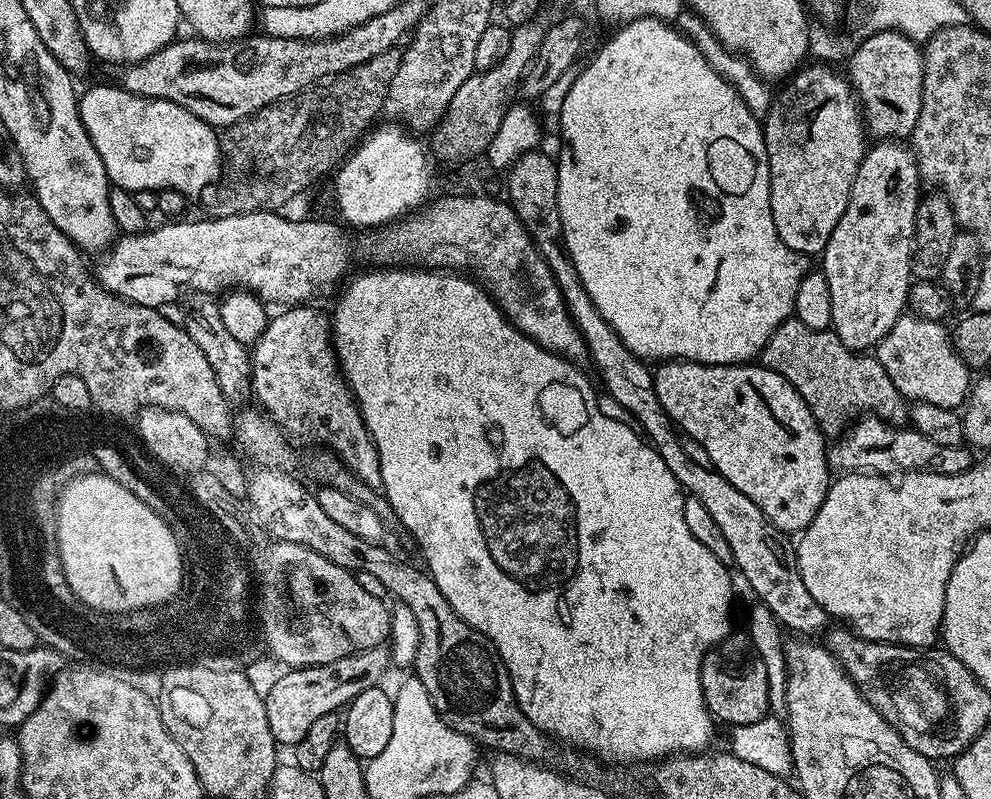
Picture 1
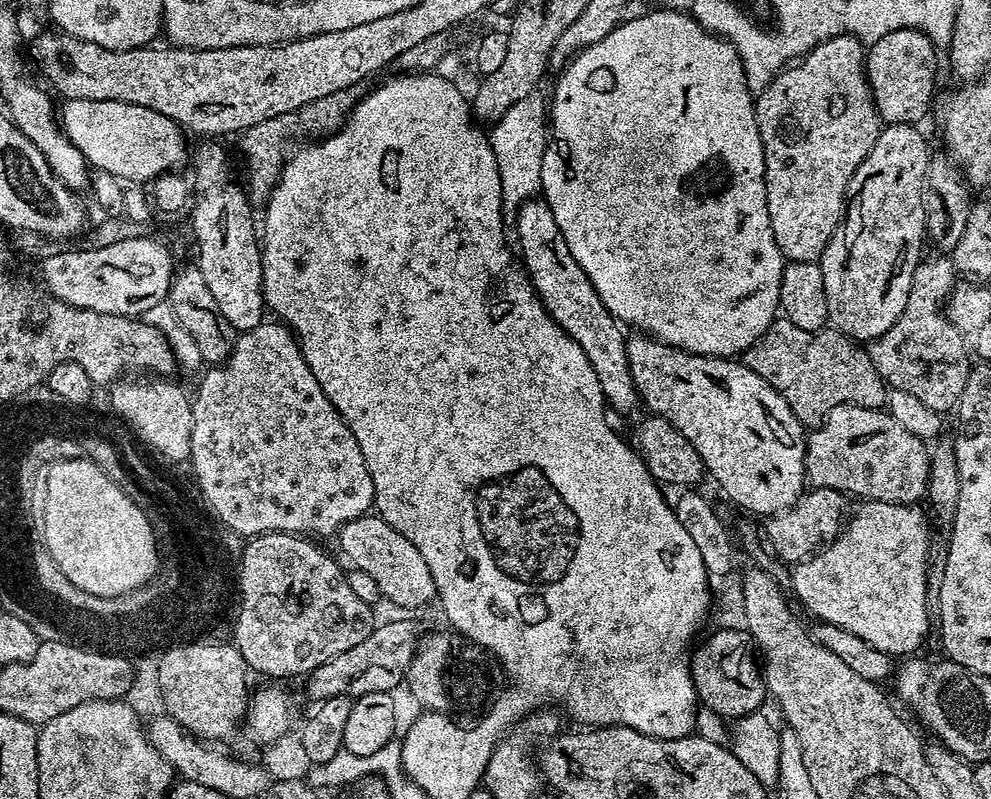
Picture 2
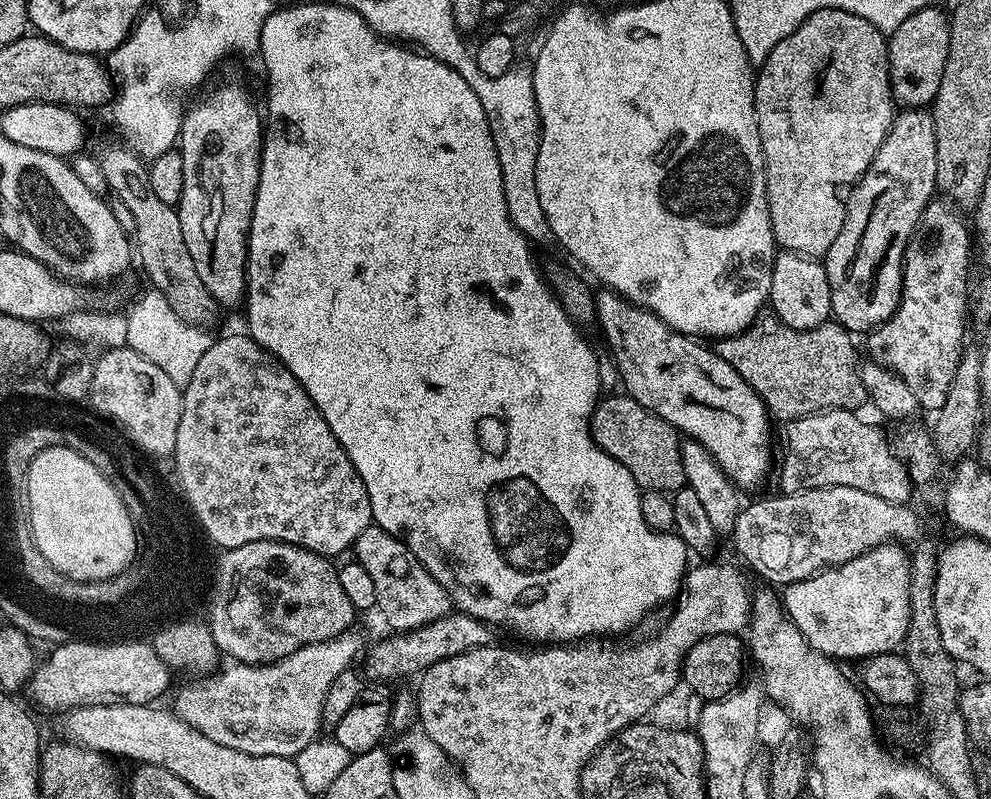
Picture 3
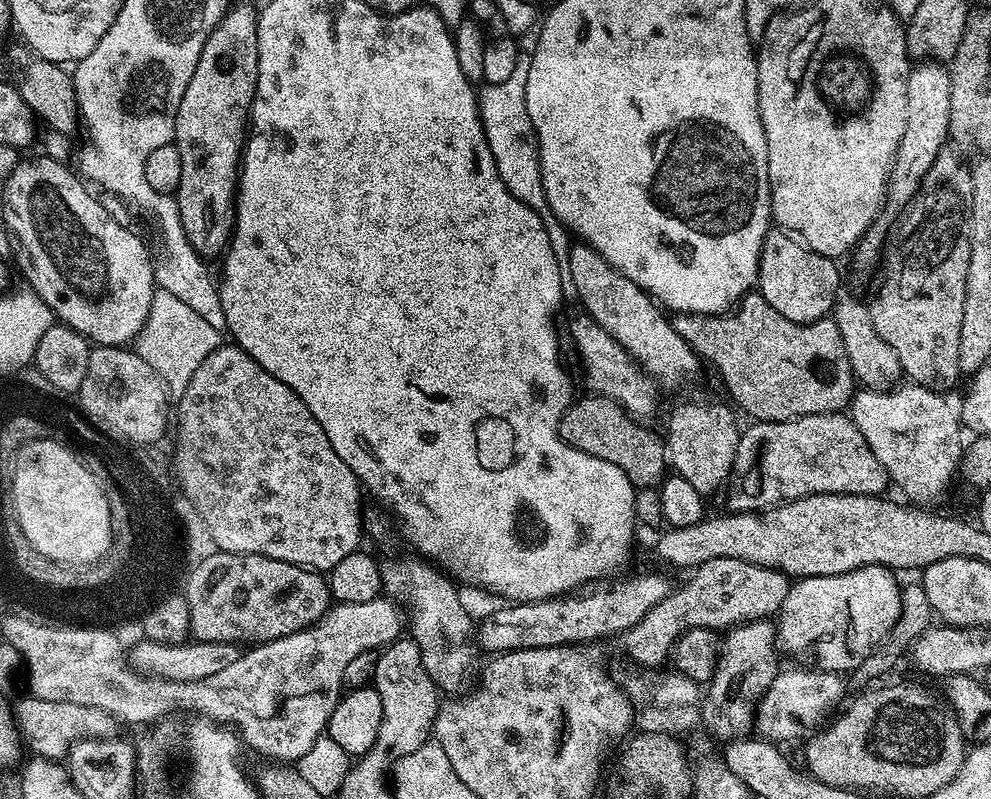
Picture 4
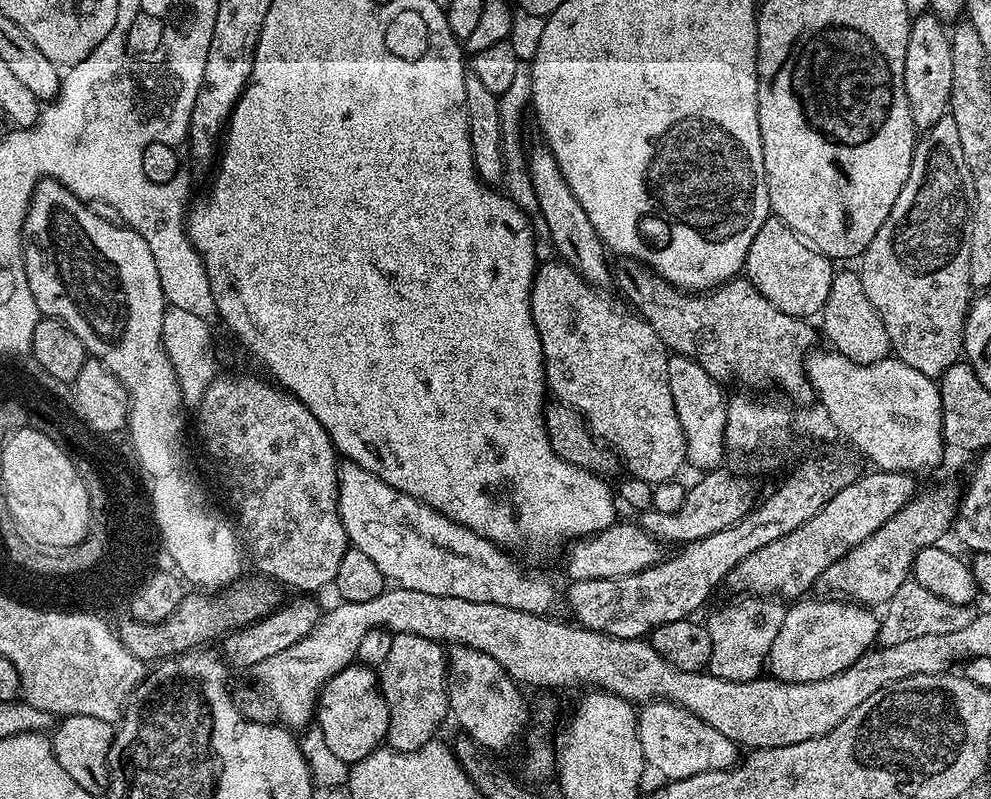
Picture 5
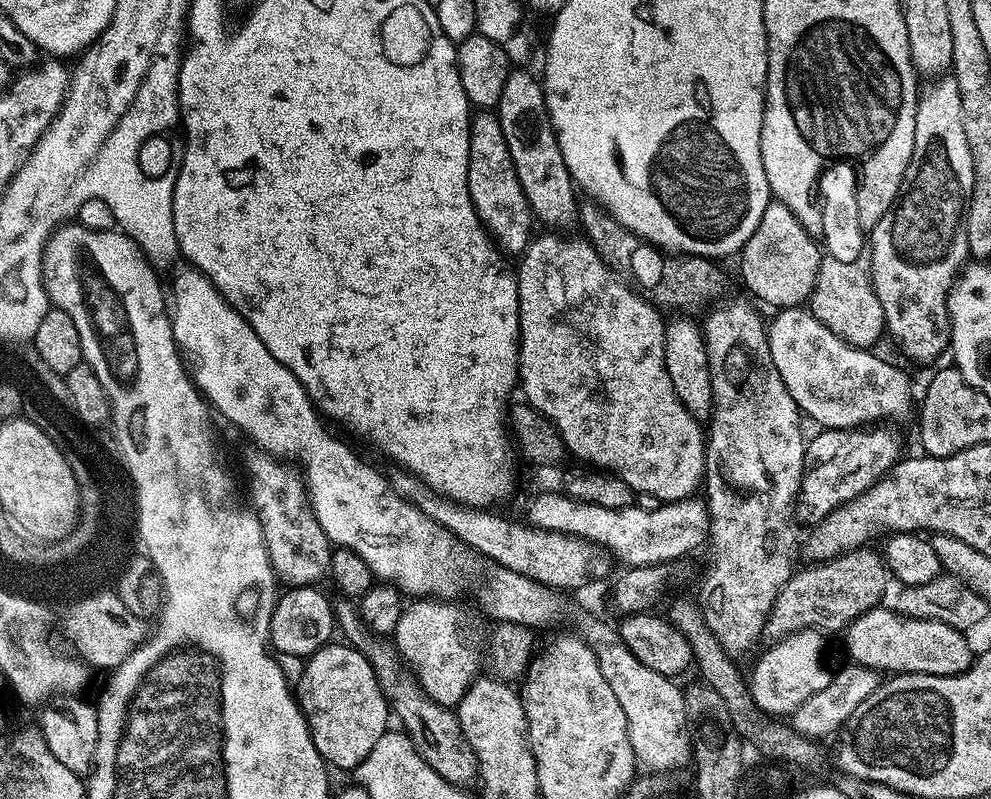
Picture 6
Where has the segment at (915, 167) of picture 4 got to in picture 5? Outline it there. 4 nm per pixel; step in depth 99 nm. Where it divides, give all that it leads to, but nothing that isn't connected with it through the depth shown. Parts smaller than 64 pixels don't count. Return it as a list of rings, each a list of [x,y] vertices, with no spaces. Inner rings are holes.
[[[920,14],[911,21],[912,29],[906,46],[906,66],[904,67],[904,85],[906,98],[910,102],[910,114],[917,129],[927,130],[944,116],[949,115],[952,102],[952,37],[945,21],[935,14]]]

